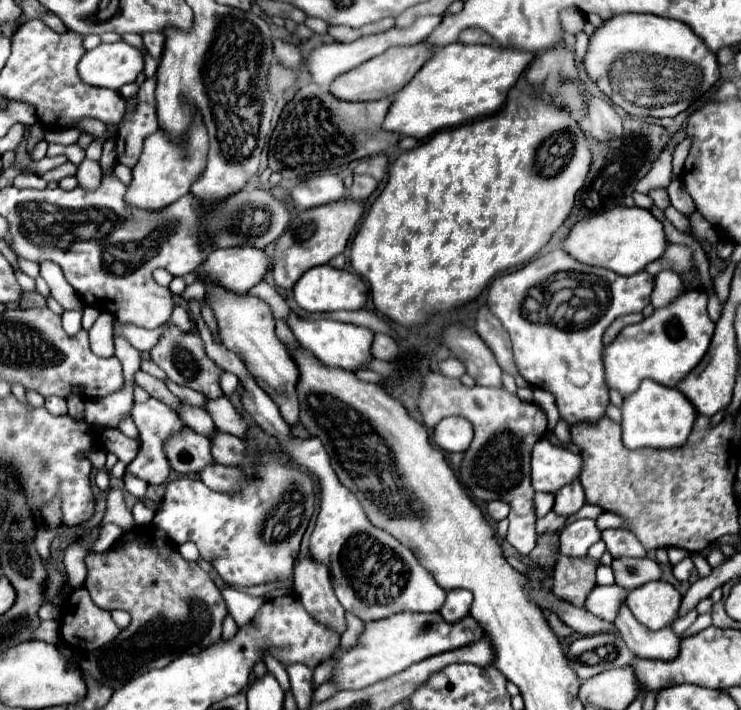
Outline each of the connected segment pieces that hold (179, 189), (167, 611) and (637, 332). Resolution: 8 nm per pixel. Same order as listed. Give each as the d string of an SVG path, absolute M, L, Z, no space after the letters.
M199 115L195 117L193 125L185 133L183 143L171 141L161 131L149 135L145 139L145 147L143 147L139 161L133 167L133 179L131 179L127 193L125 193L127 205L147 209L147 211L159 211L159 209L175 203L183 195L187 195L193 181L205 169L207 151L209 151L209 137L207 137L207 129L203 127L203 121Z
M153 523L135 525L125 535L121 535L121 539L115 541L111 549L103 553L89 553L85 563L89 571L85 589L89 589L91 599L103 609L123 609L133 617L131 625L123 629L111 645L89 651L89 655L83 655L79 659L79 667L95 677L95 681L99 681L101 685L121 689L121 685L125 685L127 681L151 669L161 669L183 653L197 653L199 649L215 643L221 637L221 621L227 615L221 591L199 567L199 563L183 559L177 545L167 537L167 533L155 529Z
M689 290L669 307L655 309L651 317L625 327L603 351L607 385L617 389L621 395L633 393L643 379L675 387L703 359L711 343L715 323L709 319L707 303L708 295L704 290Z

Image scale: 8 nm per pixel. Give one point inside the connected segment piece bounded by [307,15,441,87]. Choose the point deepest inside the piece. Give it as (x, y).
(325, 63)

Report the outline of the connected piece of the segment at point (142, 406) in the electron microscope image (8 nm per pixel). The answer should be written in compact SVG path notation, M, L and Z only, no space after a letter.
M153 397L147 399L145 403L133 403L131 417L133 417L133 423L137 425L137 429L141 431L141 449L139 449L139 455L127 465L127 471L131 471L133 475L137 475L139 479L143 479L151 485L161 485L169 477L169 461L163 453L163 443L169 435L173 435L177 429L181 429L183 423L173 409L169 409L165 403L153 399Z

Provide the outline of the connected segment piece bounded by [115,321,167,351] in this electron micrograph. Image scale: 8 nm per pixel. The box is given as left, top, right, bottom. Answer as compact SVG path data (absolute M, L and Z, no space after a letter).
M115 321L115 333L125 335L131 341L131 345L139 351L149 351L159 341L159 337L163 335L165 329L167 329L167 325L149 331L149 329L141 329L141 327L135 327L135 325L121 325L121 323Z

